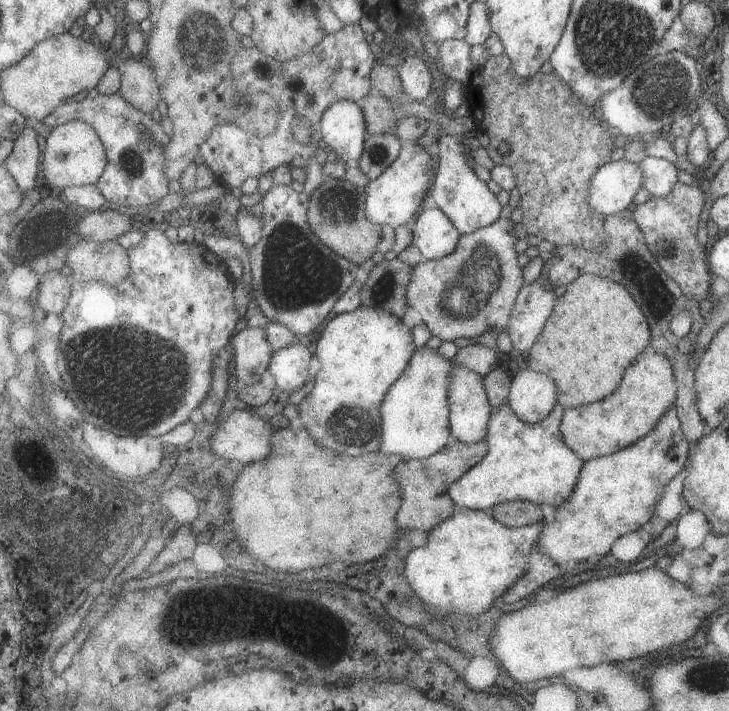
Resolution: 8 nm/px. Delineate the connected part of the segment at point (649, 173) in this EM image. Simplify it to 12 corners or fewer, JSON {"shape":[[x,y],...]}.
{"shape":[[645,157],[637,164],[651,197],[664,197],[677,182],[668,160]]}

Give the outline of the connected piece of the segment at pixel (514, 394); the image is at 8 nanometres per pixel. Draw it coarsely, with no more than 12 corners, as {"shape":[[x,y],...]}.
{"shape":[[523,364],[510,405],[529,424],[545,421],[558,402],[558,384]]}

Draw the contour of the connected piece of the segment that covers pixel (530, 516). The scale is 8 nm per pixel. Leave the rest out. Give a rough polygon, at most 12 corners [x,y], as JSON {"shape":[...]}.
{"shape":[[507,501],[490,514],[510,527],[543,522],[541,506]]}

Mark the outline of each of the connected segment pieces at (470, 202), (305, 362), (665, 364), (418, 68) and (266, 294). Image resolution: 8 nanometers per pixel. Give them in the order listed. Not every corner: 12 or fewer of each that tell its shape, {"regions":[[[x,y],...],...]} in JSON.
{"regions":[[[460,135],[437,141],[432,204],[461,233],[501,219],[503,206],[471,166]],[[304,341],[275,351],[269,372],[276,386],[305,386],[313,352]],[[647,347],[609,396],[566,409],[584,462],[644,437],[675,399],[671,363]],[[409,54],[399,69],[404,94],[421,102],[436,81],[423,58]],[[274,185],[250,251],[269,321],[315,332],[363,273]]]}

